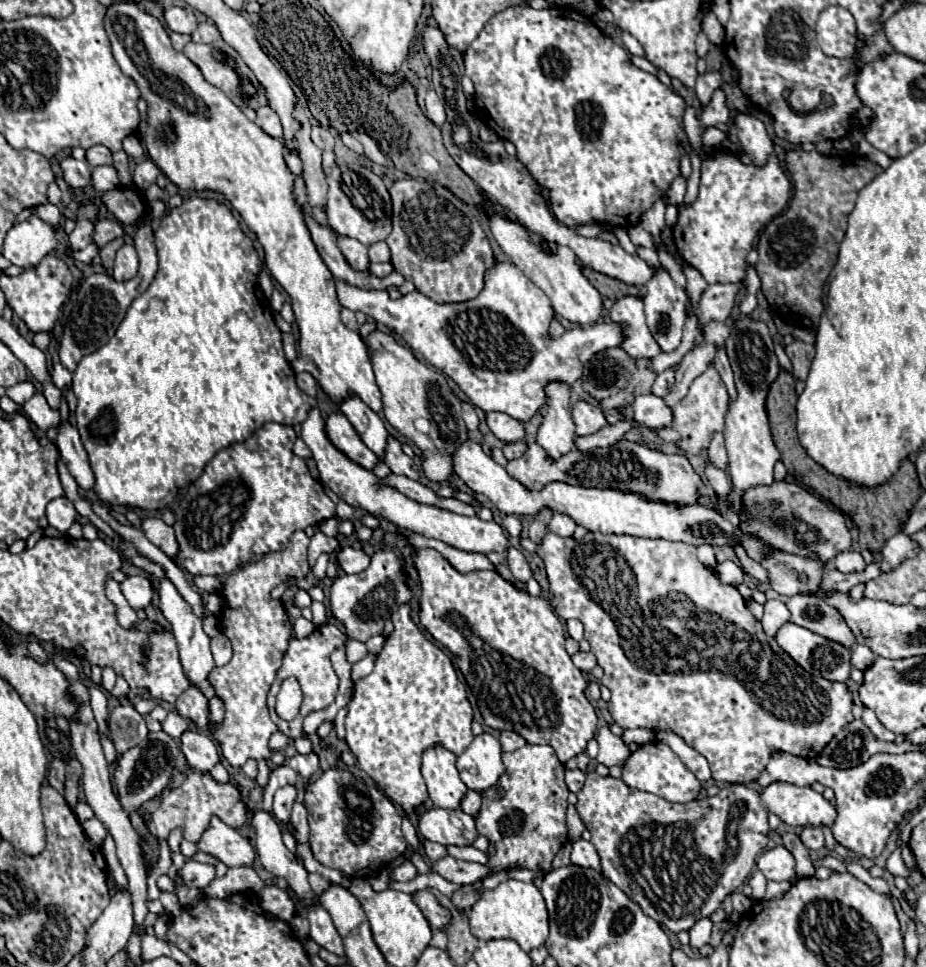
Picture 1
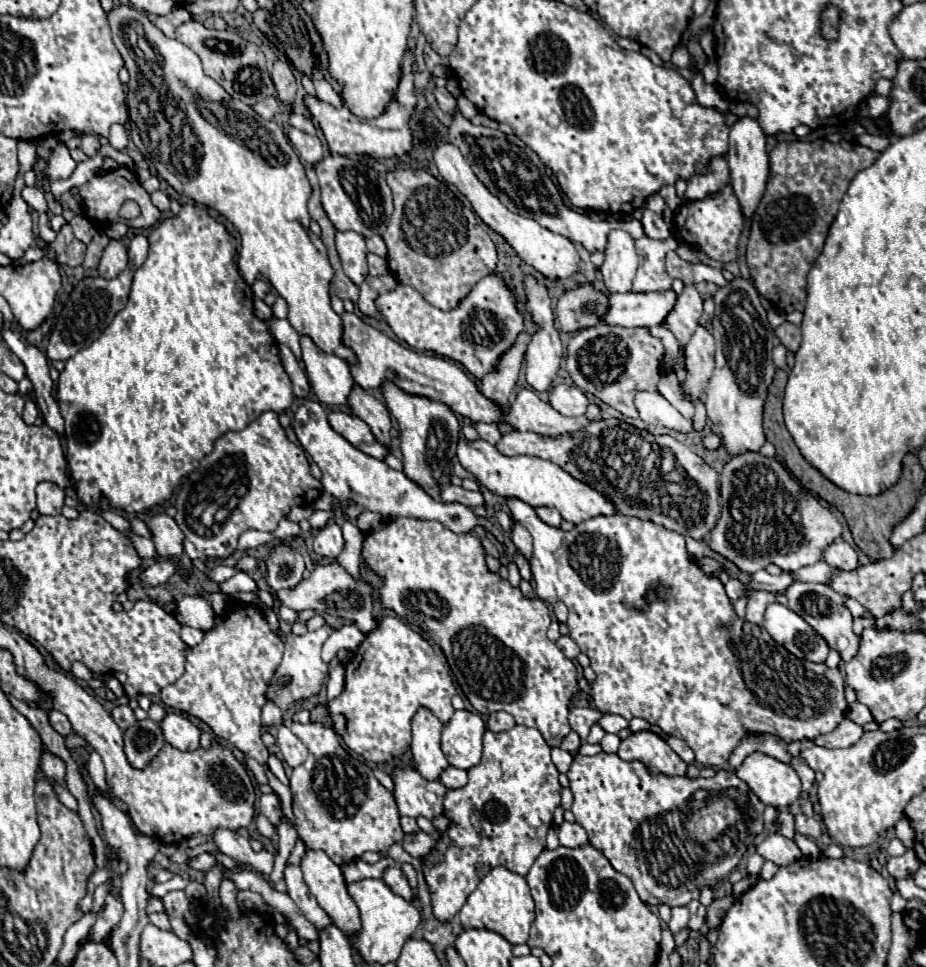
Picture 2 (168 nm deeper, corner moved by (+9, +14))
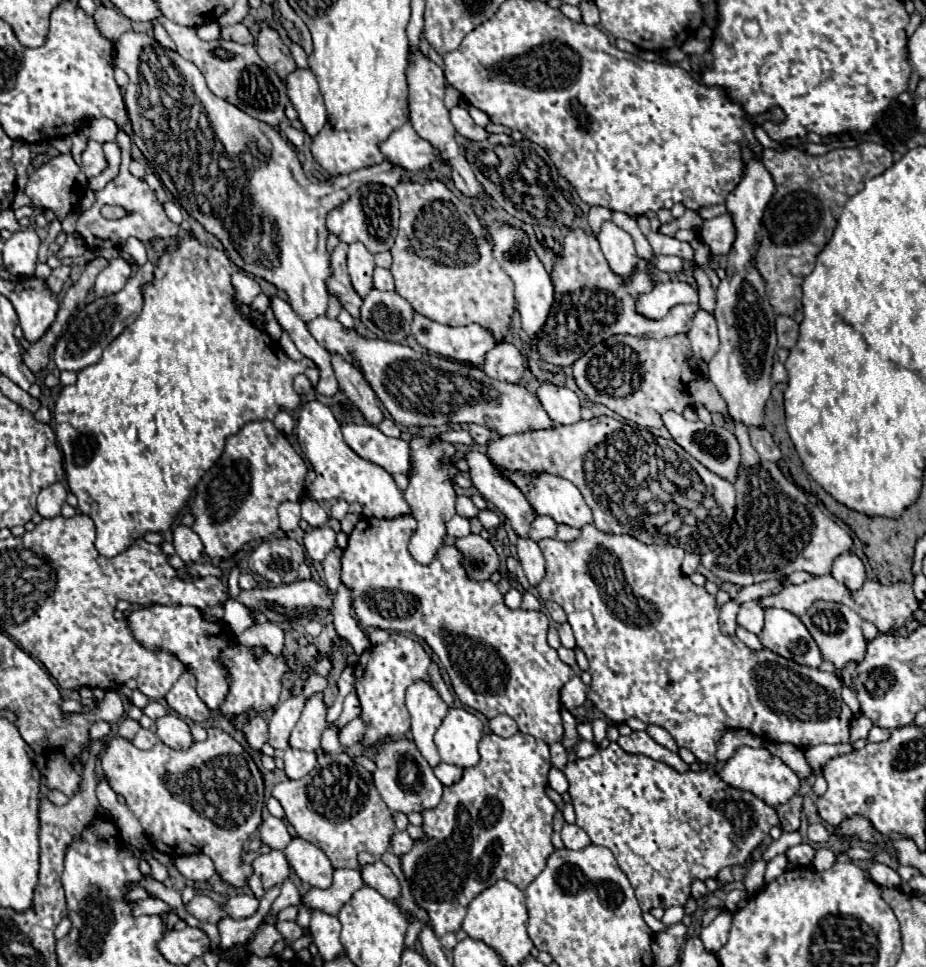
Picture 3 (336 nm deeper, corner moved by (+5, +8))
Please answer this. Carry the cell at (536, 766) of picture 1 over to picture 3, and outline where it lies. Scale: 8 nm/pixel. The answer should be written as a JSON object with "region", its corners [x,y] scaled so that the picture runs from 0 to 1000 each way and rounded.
{"region":[[[529,758],[521,760],[516,779],[518,789],[514,793],[503,793],[497,808],[479,814],[479,822],[467,839],[454,841],[458,847],[458,866],[447,870],[447,876],[432,886],[432,899],[443,915],[443,923],[449,936],[462,944],[464,959],[473,969],[492,965],[499,959],[508,932],[536,911],[546,909],[566,921],[590,897],[590,888],[598,880],[594,863],[600,832],[587,820],[592,795],[596,791],[592,770],[568,758],[557,758],[549,764]]]}

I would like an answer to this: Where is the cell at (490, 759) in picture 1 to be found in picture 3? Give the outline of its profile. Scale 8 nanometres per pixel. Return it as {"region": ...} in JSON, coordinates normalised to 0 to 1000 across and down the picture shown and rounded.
{"region":[[[488,731],[484,733],[484,739],[473,752],[469,768],[473,772],[477,787],[501,795],[518,787],[516,781],[518,762],[521,762],[521,746],[499,731]]]}

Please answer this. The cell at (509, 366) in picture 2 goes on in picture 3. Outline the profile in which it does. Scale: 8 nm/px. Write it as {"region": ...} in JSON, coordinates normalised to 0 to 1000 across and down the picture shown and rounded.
{"region":[[[544,353],[538,355],[531,363],[527,363],[521,382],[527,390],[549,396],[559,396],[566,386],[566,371],[553,355]]]}

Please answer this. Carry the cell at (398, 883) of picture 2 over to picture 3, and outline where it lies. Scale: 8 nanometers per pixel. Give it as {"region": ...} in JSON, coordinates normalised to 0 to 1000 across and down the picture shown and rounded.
{"region":[[[404,890],[400,895],[389,897],[389,905],[393,909],[393,913],[402,919],[406,919],[413,928],[417,930],[430,930],[432,928],[432,913],[425,907],[425,903],[421,901],[421,897],[417,897],[413,890]]]}

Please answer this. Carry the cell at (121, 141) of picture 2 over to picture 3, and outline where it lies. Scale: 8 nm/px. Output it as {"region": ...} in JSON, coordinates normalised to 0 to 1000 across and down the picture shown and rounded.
{"region":[[[97,123],[91,131],[89,138],[95,144],[102,144],[106,148],[114,148],[114,146],[125,146],[125,138],[127,138],[127,129],[121,123]]]}

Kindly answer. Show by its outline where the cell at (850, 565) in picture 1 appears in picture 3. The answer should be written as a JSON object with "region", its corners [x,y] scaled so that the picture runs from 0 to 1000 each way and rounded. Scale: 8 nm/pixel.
{"region":[[[911,572],[907,574],[901,584],[898,584],[898,597],[914,605],[918,611],[927,611],[933,601],[935,601],[935,590],[933,582],[922,574],[922,572]]]}

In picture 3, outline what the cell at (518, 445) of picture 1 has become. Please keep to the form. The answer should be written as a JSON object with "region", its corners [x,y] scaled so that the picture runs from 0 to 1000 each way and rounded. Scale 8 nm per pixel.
{"region":[[[508,440],[505,448],[516,460],[527,460],[527,456],[529,456],[529,444],[525,444],[521,440]]]}

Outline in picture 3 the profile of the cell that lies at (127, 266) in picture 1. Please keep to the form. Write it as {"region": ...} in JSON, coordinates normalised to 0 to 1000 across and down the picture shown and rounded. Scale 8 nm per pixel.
{"region":[[[132,266],[121,268],[119,274],[106,284],[104,295],[102,295],[102,305],[112,307],[112,305],[121,305],[121,303],[130,301],[136,295],[140,282],[143,282],[143,278]]]}

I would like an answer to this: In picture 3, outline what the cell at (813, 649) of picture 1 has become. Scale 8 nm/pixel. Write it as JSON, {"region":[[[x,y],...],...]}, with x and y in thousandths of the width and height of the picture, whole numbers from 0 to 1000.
{"region":[[[847,630],[825,632],[825,650],[821,653],[823,667],[847,681],[870,690],[883,690],[888,677],[868,644]]]}

